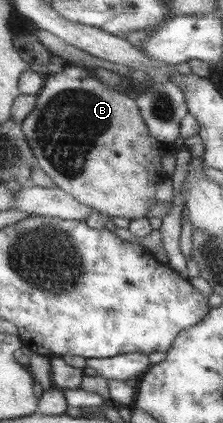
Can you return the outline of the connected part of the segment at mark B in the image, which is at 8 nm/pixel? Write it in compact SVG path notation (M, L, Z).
M70 64L68 66L65 65L61 73L48 74L46 84L38 95L36 106L37 107L22 121L22 130L30 146L33 148L40 168L50 175L54 183L67 194L74 196L80 204L92 206L92 208L98 210L98 213L104 214L107 217L124 217L129 220L147 218L148 210L152 210L152 206L154 206L154 190L157 190L157 185L163 181L163 170L160 165L160 158L162 158L166 151L161 151L157 139L149 134L149 129L142 118L142 111L138 104L138 99L130 98L130 96L123 91L116 90L114 87L109 87L104 84L99 78L95 77L90 69L84 66Z

